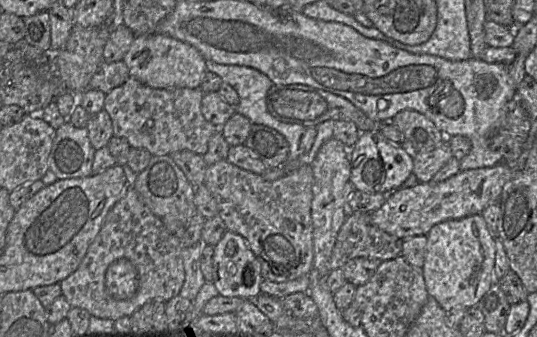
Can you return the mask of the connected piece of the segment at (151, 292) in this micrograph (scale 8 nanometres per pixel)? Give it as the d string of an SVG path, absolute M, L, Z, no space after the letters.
M133 186L110 209L104 223L78 268L60 282L61 295L71 307L82 308L91 316L115 321L131 316L150 300L166 303L179 295L185 281L181 239L171 234L162 220L140 200Z

